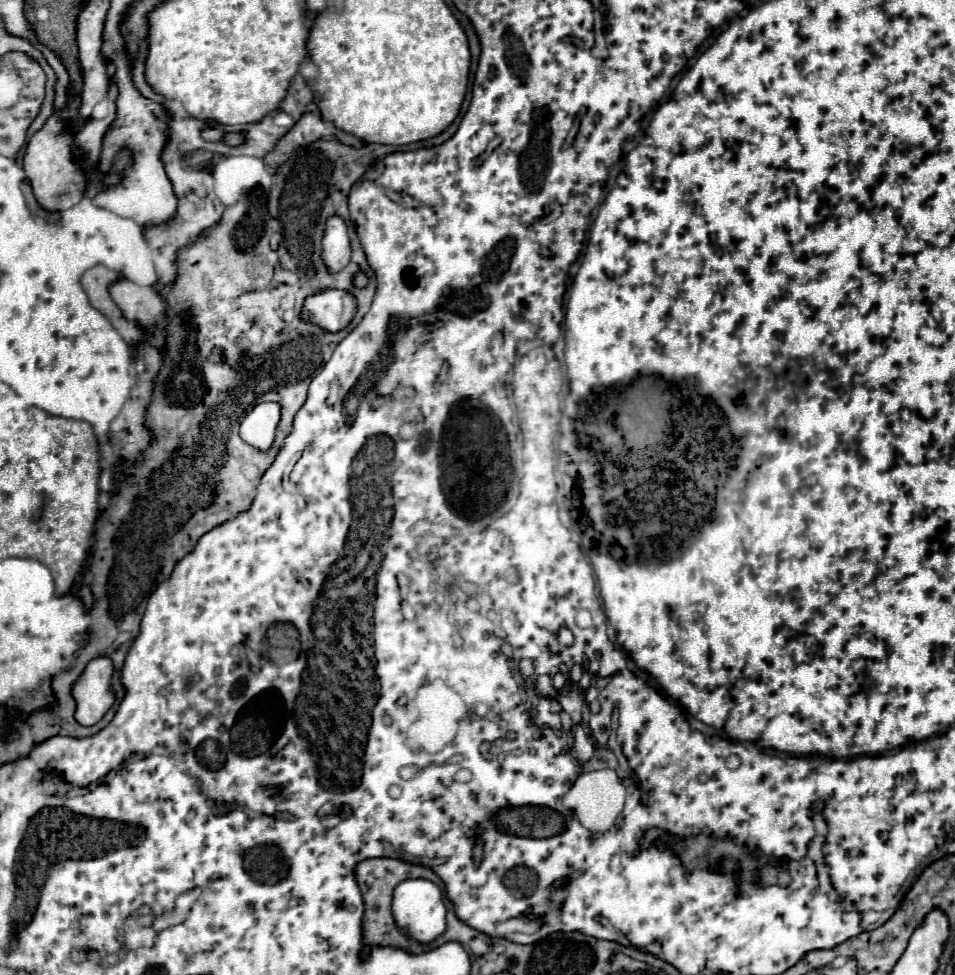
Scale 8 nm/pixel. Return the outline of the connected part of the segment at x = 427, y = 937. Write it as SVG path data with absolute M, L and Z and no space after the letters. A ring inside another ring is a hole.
M424 878L404 880L396 886L392 914L396 918L398 928L404 934L416 938L418 942L432 942L446 930L446 906L442 900L442 892L434 882L424 880Z

